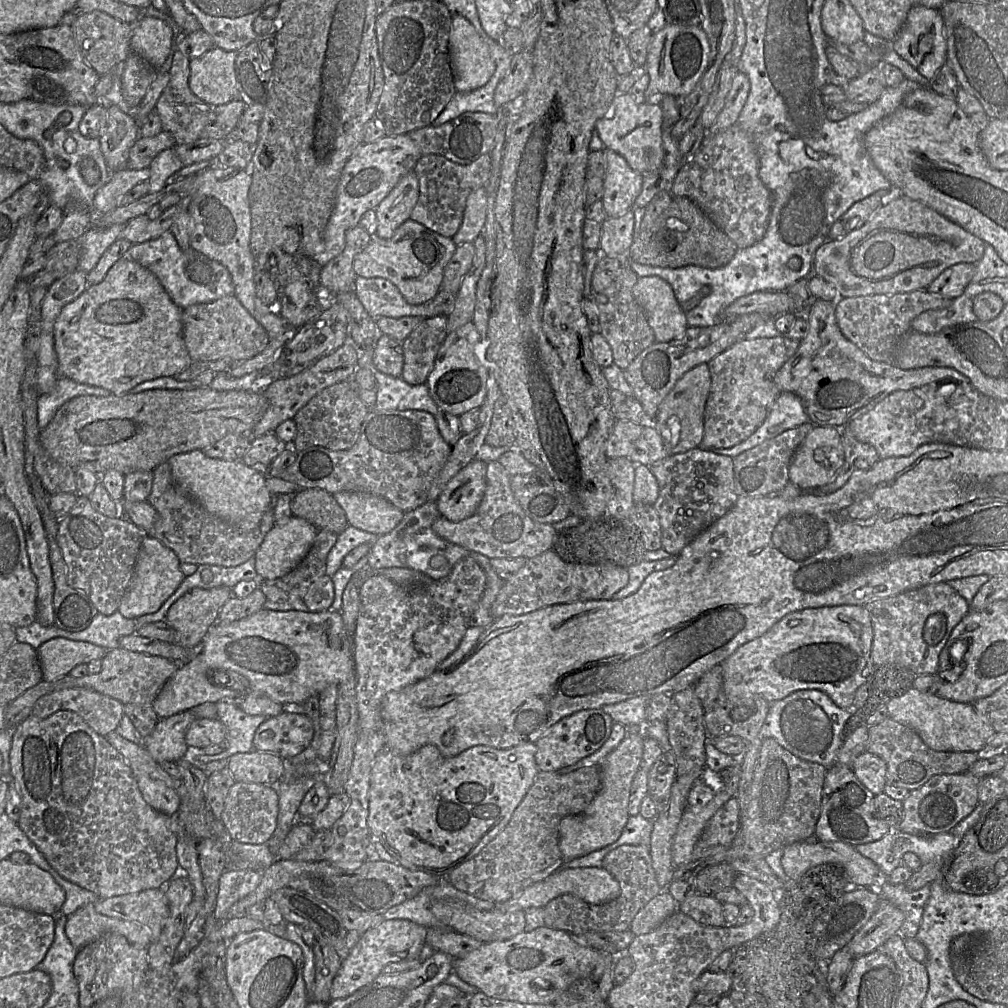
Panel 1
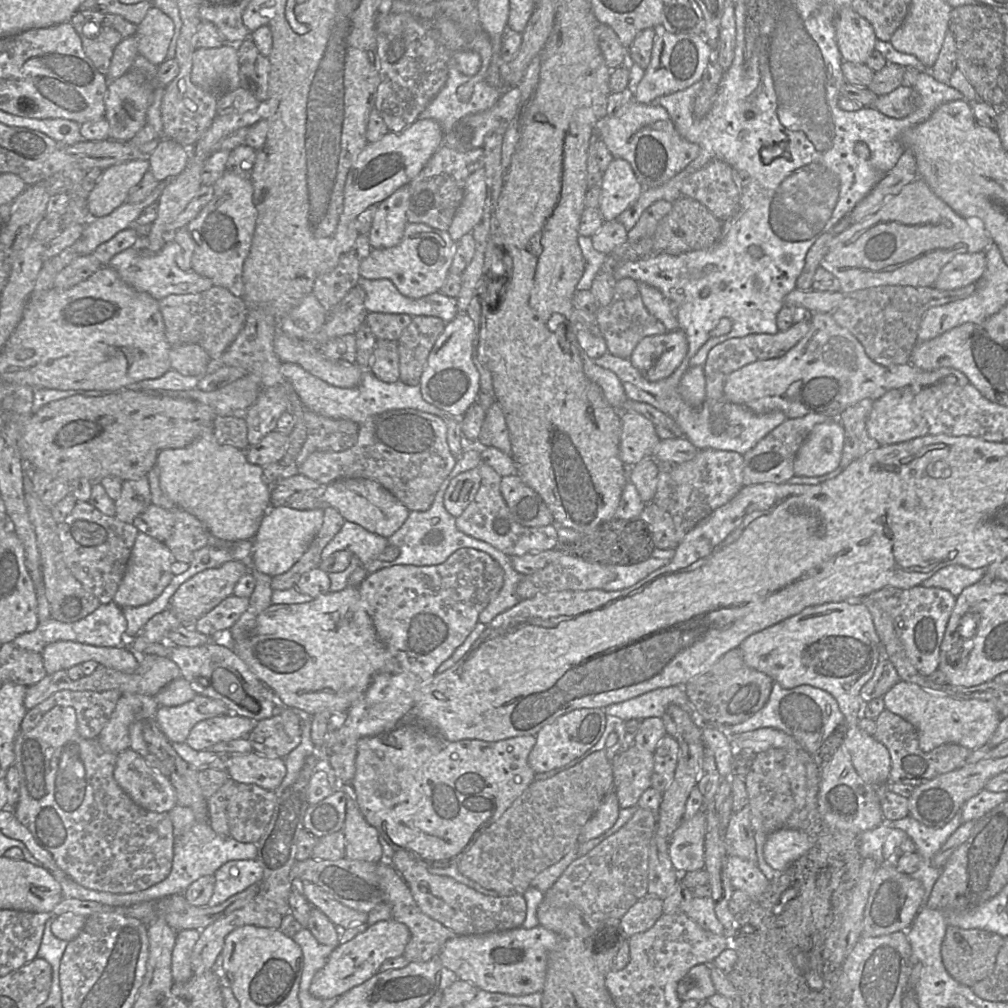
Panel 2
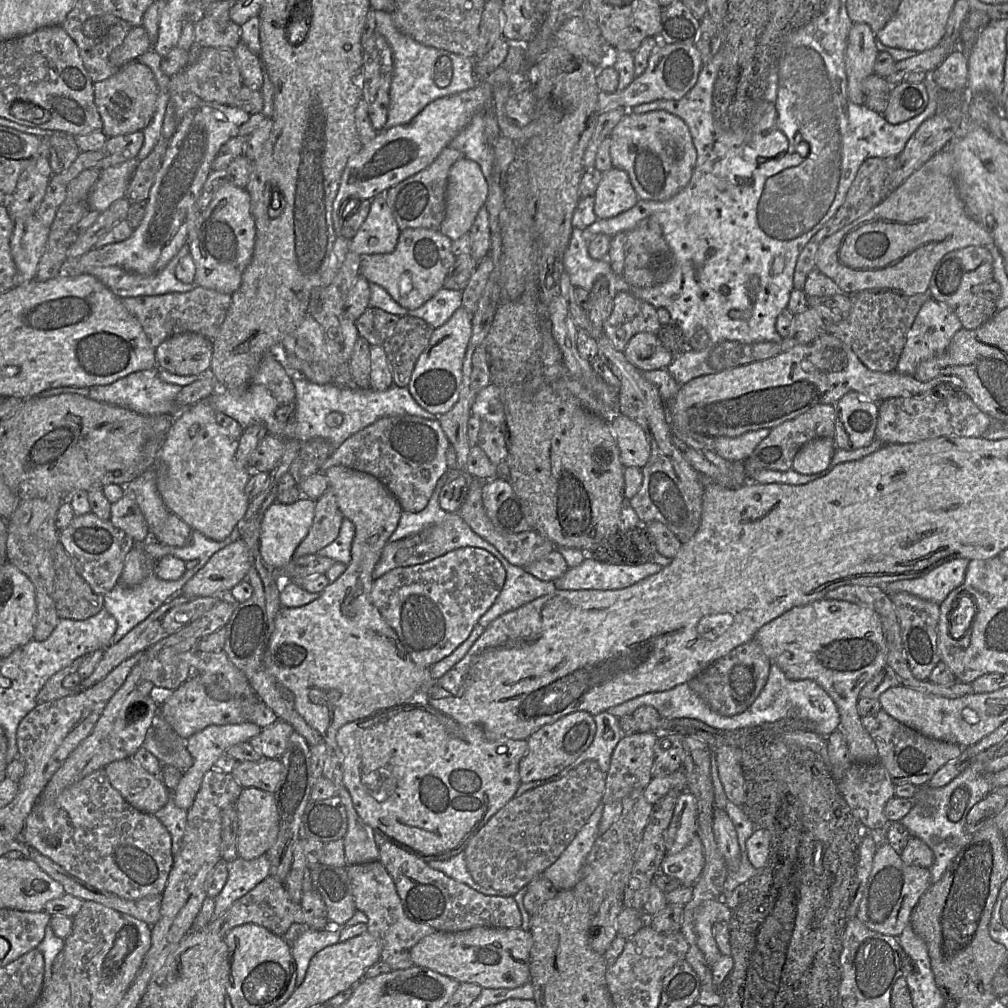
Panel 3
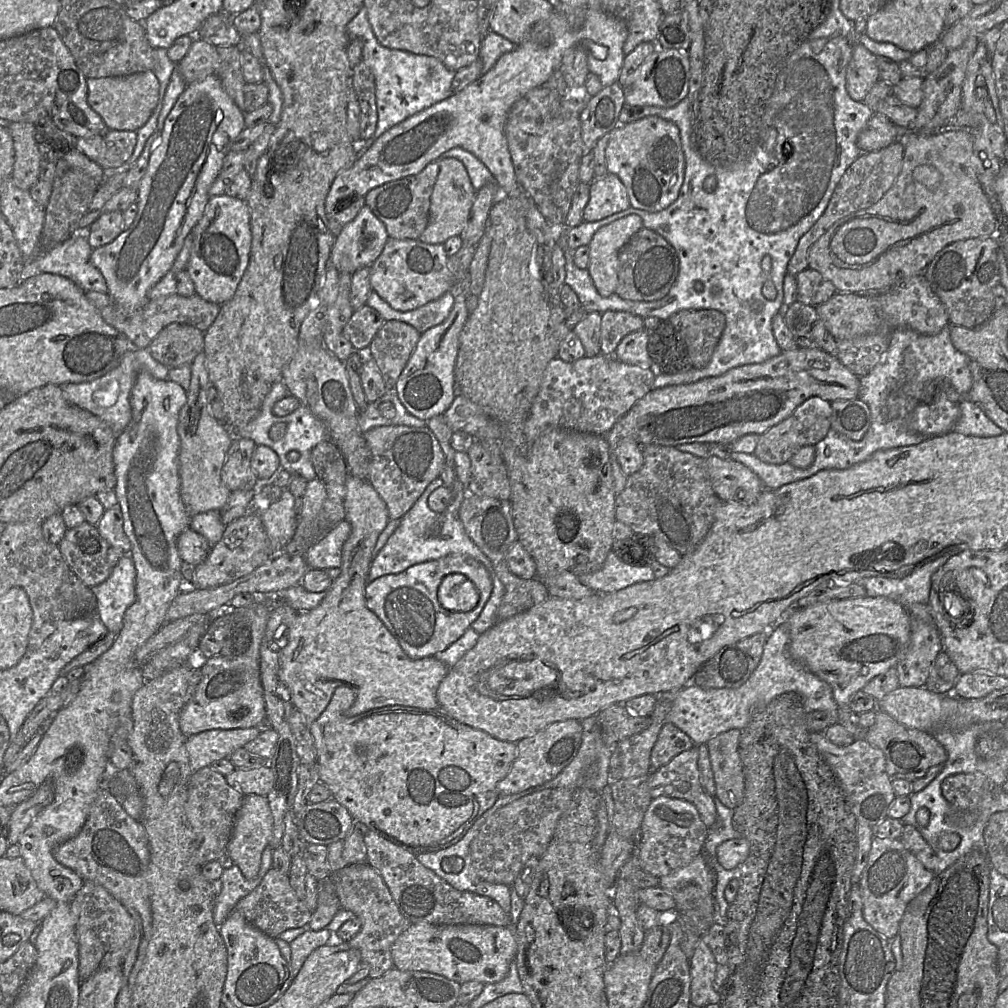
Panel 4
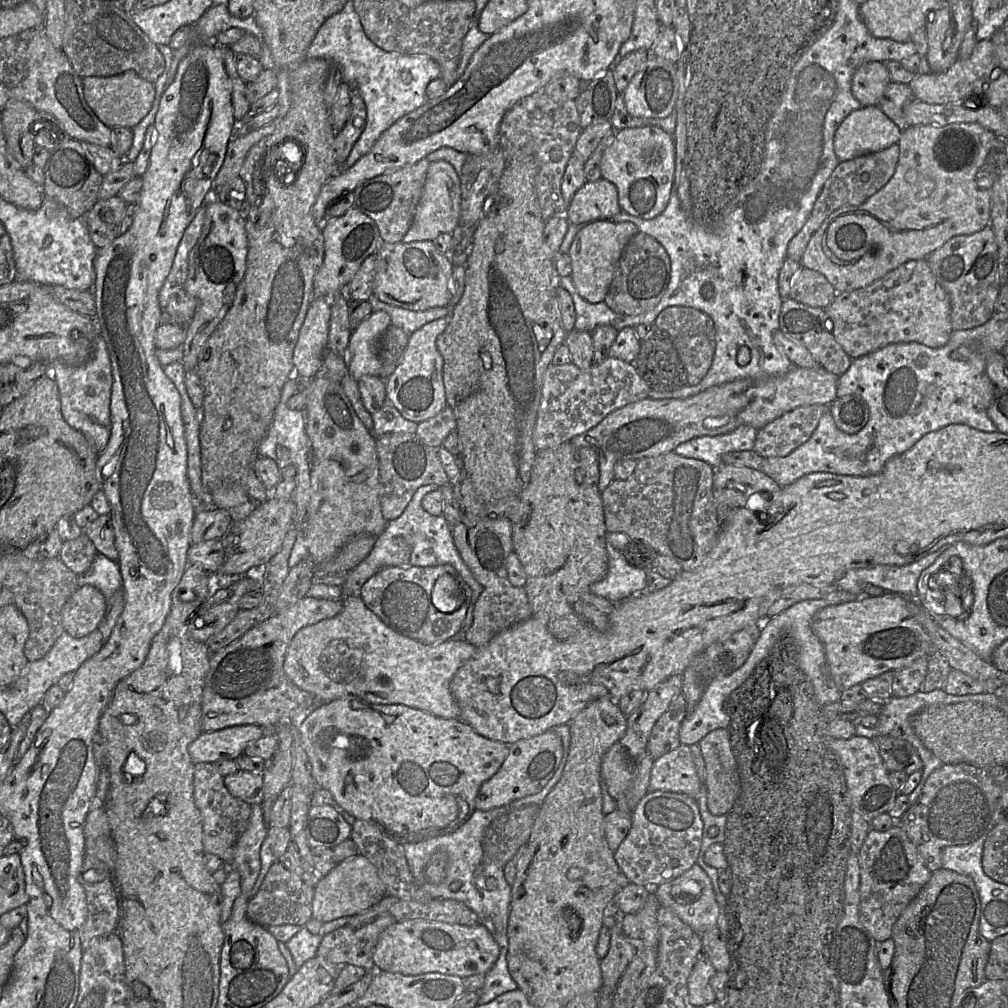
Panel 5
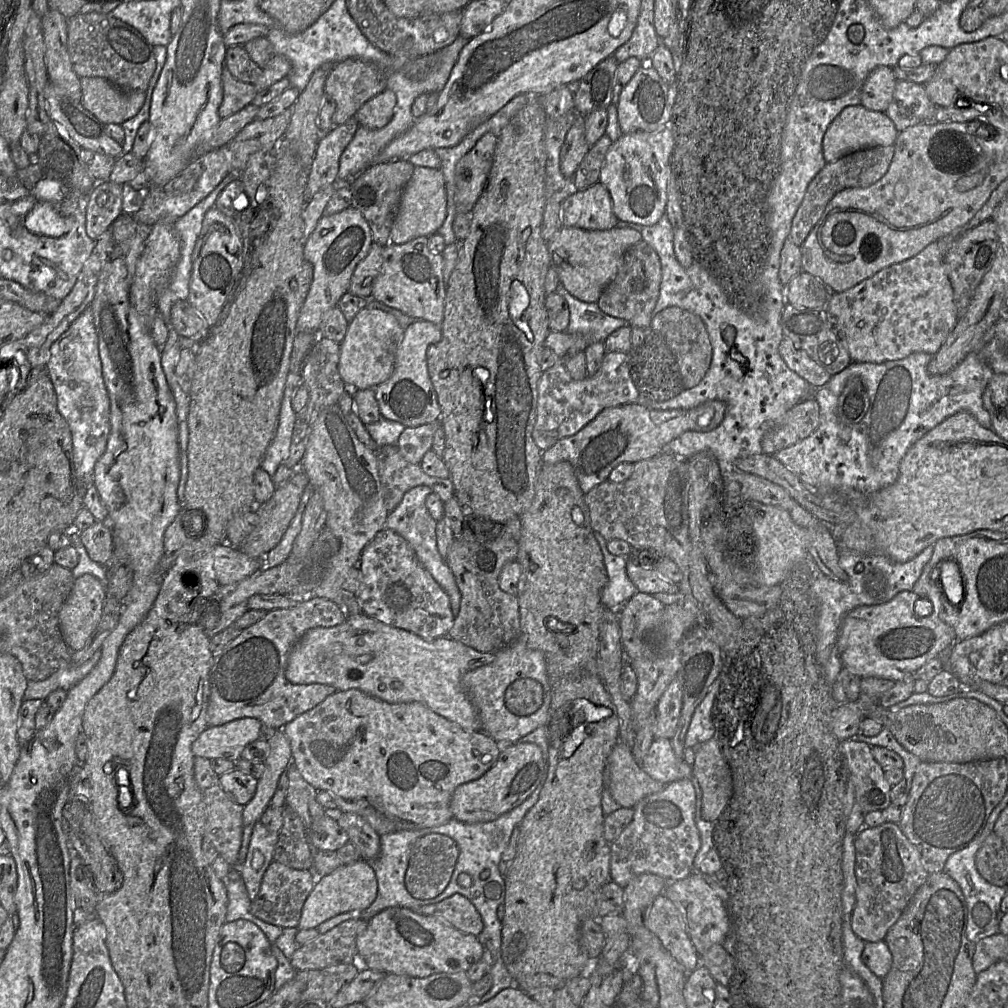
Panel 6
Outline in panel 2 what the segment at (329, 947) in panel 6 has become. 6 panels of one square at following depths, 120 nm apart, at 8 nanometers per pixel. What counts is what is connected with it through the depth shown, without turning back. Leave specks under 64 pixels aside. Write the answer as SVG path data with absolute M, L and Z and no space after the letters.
M380 860L377 862L377 875L379 878L380 889L383 894L382 903L390 905L391 919L405 924L410 931L410 939L406 944L403 956L409 962L426 962L437 957L445 942L454 938L457 934L440 922L421 912L415 903L407 884L399 873L390 865L389 861Z

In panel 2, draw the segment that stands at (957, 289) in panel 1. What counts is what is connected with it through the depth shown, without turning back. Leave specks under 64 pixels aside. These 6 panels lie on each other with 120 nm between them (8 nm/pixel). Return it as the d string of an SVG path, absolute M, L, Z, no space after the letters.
M985 252L959 253L942 267L933 286L939 290L959 289L977 282L985 269Z

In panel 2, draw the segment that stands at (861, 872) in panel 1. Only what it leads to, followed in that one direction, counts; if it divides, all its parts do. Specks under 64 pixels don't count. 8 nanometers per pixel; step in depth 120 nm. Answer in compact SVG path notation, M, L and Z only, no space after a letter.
M781 829L769 834L764 844L764 858L775 870L784 871L807 853L814 837L796 829Z

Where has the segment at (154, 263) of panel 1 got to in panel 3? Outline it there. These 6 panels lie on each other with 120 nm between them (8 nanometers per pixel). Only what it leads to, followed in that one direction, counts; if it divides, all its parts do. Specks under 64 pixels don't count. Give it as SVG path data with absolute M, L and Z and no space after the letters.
M185 244L163 269L152 275L136 274L118 266L94 267L86 273L99 279L119 298L189 292L196 284L184 283L176 276L176 267L187 254L190 254L190 248Z

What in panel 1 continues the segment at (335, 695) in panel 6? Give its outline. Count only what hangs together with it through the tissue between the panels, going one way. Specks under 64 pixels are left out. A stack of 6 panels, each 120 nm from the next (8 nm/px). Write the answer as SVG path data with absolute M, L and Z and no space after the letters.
M525 742L510 748L497 748L483 744L475 745L453 757L444 755L436 745L432 744L425 745L409 755L398 755L387 748L383 749L377 754L370 773L369 814L367 824L373 839L379 840L391 855L395 857L401 856L404 860L416 866L418 870L434 874L448 874L460 863L478 854L483 847L507 826L514 811L527 794L535 777L539 773L535 760L536 752L537 744L535 742Z

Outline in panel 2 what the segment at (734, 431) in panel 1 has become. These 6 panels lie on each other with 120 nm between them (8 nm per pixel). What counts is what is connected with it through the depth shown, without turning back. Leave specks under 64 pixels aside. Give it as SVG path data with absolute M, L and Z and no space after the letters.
M798 322L792 324L786 331L779 330L775 334L749 334L744 337L731 338L717 344L709 351L704 365L706 380L705 404L710 412L711 427L714 433L720 434L727 429L727 422L723 417L723 406L729 401L726 400L723 389L728 375L753 362L783 356L806 335L809 329L810 322Z

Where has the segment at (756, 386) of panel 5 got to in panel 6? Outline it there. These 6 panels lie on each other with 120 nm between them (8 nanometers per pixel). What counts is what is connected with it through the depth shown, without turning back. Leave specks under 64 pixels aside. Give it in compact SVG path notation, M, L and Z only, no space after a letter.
M708 400L691 409L657 410L638 402L632 402L603 409L593 420L572 436L558 440L550 448L542 451L544 465L560 461L569 462L575 472L581 490L586 494L592 488L608 480L609 474L618 464L629 462L633 465L652 458L667 449L668 444L686 431L710 431L722 422L726 405L720 400Z

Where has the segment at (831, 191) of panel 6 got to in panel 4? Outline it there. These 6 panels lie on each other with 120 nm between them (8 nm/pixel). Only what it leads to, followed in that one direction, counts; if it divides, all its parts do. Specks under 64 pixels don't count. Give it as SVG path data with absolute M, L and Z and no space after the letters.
M898 141L879 151L862 153L842 176L824 213L809 231L800 238L796 250L789 260L787 272L797 276L801 271L809 268L809 250L827 230L841 218L867 209L878 202L895 183L902 169L903 158L904 146Z

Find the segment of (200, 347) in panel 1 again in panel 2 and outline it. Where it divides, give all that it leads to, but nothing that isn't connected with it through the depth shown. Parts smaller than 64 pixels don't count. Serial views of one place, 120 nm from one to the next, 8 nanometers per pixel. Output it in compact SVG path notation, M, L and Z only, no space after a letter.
M213 286L195 294L169 295L159 300L165 324L165 335L173 346L196 344L201 346L211 360L220 359L245 326L249 313L246 302L223 287Z

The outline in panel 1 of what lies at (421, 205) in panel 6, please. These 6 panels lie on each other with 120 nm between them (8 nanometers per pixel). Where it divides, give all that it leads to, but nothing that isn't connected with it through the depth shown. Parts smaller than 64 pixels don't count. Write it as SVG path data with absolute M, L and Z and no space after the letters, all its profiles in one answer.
M486 187L473 191L467 198L462 224L452 237L459 246L465 242L474 242L482 234L487 218L488 193Z

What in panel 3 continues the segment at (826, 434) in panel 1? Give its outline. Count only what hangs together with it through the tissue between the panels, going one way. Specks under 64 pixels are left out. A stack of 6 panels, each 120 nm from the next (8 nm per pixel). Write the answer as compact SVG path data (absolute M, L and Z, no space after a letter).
M833 438L811 440L800 448L791 468L800 474L821 472L829 466L835 448Z

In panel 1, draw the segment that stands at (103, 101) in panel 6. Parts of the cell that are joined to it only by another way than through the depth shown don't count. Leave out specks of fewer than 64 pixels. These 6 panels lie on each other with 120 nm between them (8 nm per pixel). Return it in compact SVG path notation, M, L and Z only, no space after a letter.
M109 105L108 122L100 136L104 160L110 172L128 169L129 151L140 137L140 127L134 114L117 105Z

